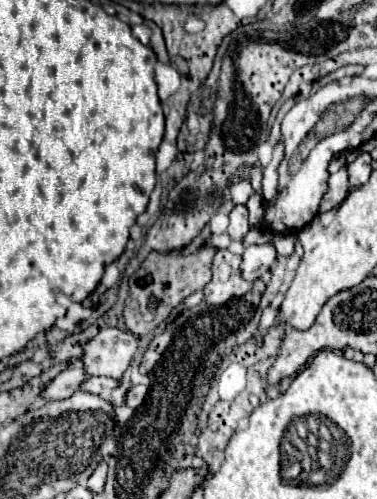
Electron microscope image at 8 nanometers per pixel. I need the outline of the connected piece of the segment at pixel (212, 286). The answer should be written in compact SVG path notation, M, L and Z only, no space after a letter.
M228 249L216 251L212 259L212 279L204 287L204 299L210 308L219 308L234 297L250 291L252 283L240 279L240 255Z

